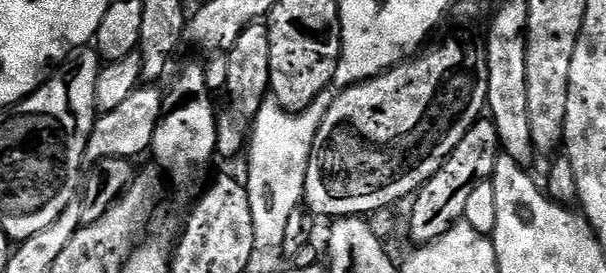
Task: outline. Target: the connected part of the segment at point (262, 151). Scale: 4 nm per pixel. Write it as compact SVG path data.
M332 90L319 93L307 109L296 113L283 110L270 97L251 120L253 135L251 131L247 139L249 176L244 176L243 182L251 201L255 248L258 252L277 251L284 245L287 221L302 206L305 196L307 165L313 152L315 133L319 133L319 125L323 125L323 117L327 117L333 97Z

